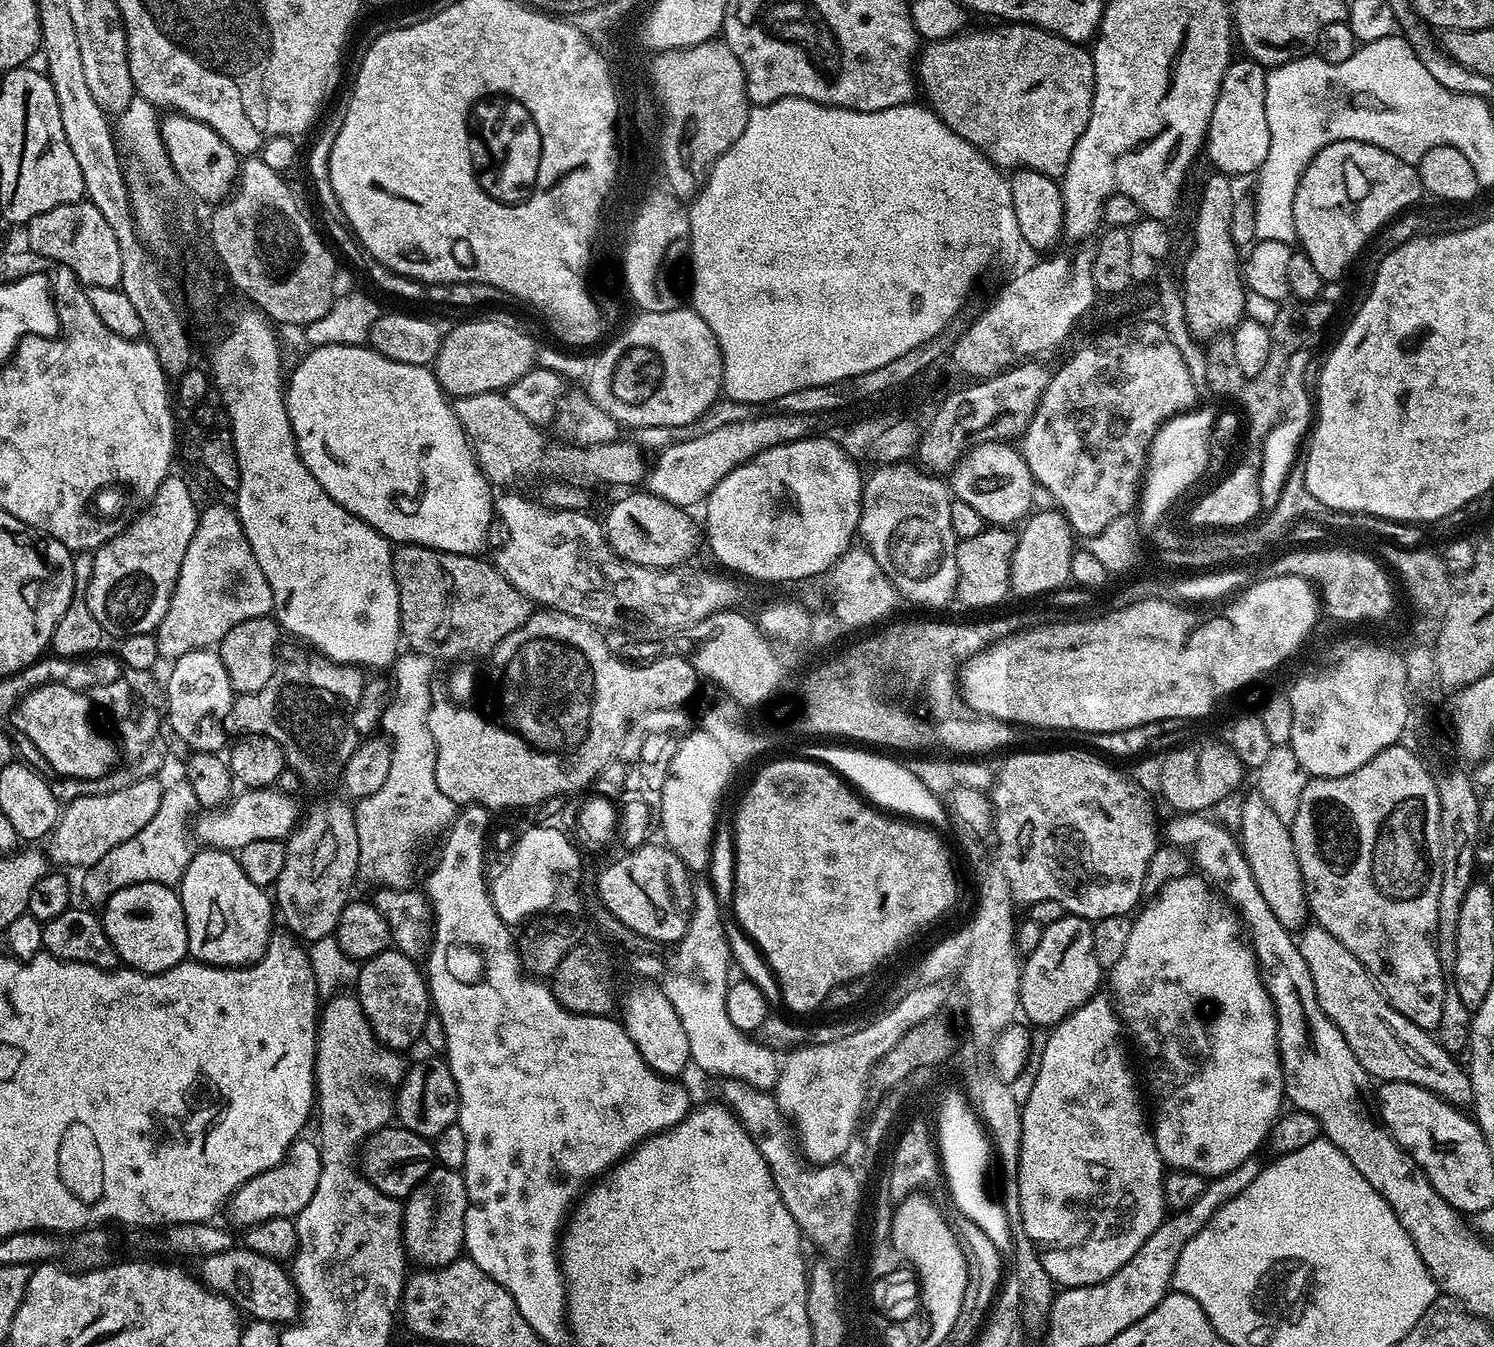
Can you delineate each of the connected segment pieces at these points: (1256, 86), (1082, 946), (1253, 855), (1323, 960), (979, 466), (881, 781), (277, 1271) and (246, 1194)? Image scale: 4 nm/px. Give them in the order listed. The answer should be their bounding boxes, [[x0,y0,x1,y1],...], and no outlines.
[[1206,59,1270,178],[1020,914,1102,1030],[1238,795,1310,929],[1298,926,1474,1109],[948,442,1035,526],[811,742,950,834],[199,1246,301,1326],[230,1138,320,1226]]

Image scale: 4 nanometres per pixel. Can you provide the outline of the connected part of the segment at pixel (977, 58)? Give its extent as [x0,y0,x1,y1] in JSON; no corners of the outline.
[918,22,1096,178]

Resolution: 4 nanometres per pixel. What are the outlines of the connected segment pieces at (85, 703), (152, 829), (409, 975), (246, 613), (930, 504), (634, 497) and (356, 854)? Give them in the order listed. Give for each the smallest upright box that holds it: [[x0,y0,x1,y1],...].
[[10,684,118,779],[83,778,199,906],[354,952,430,1050],[154,504,272,658],[858,462,958,608],[602,490,702,568],[274,800,360,942]]

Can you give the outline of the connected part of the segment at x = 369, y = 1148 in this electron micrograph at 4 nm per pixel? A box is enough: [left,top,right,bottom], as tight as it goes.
[358,1126,434,1198]

